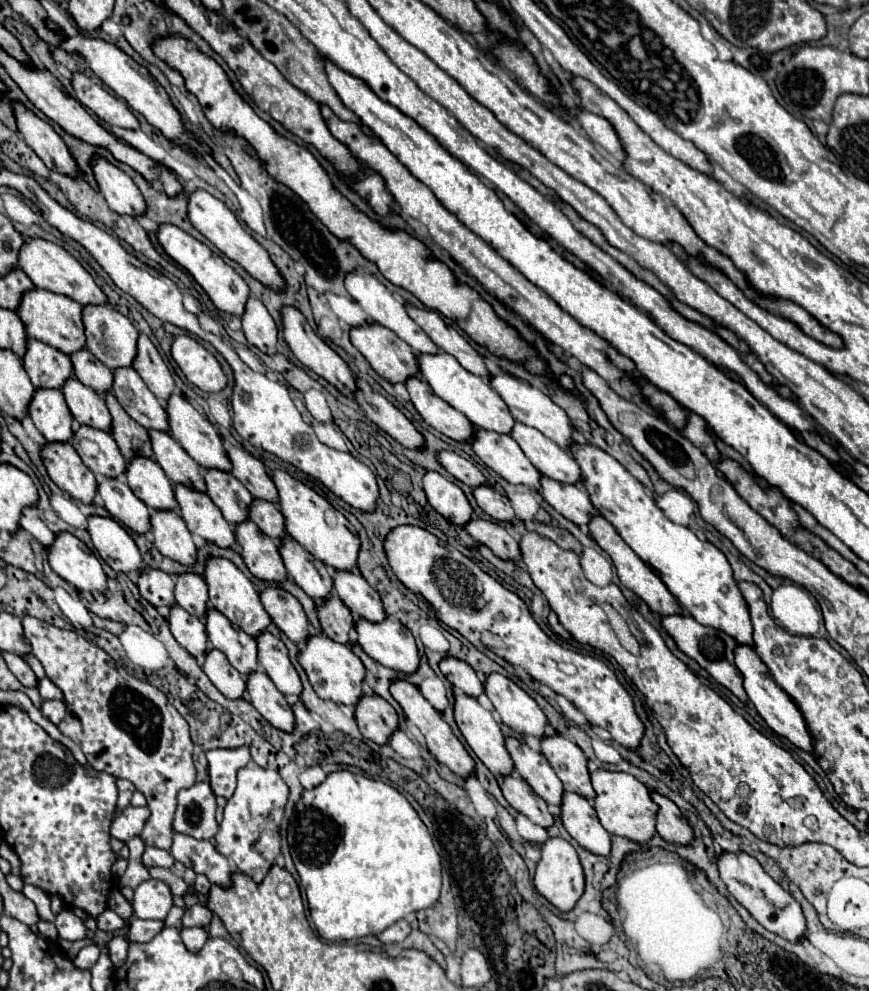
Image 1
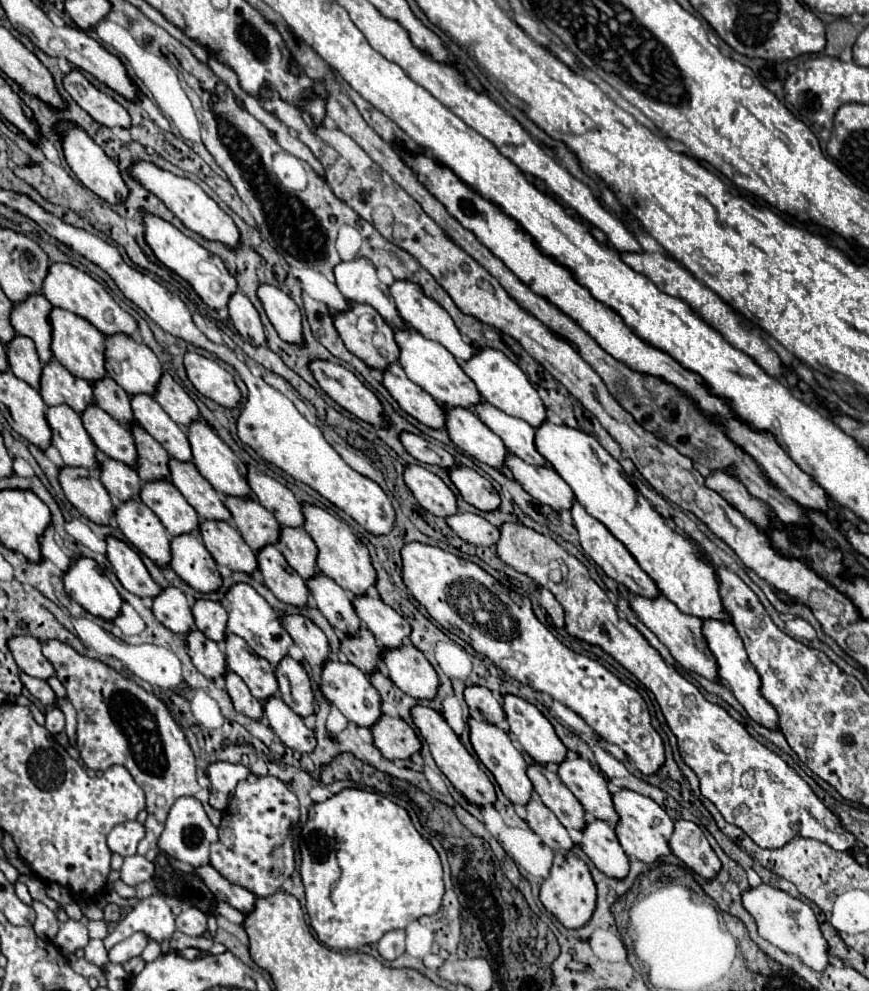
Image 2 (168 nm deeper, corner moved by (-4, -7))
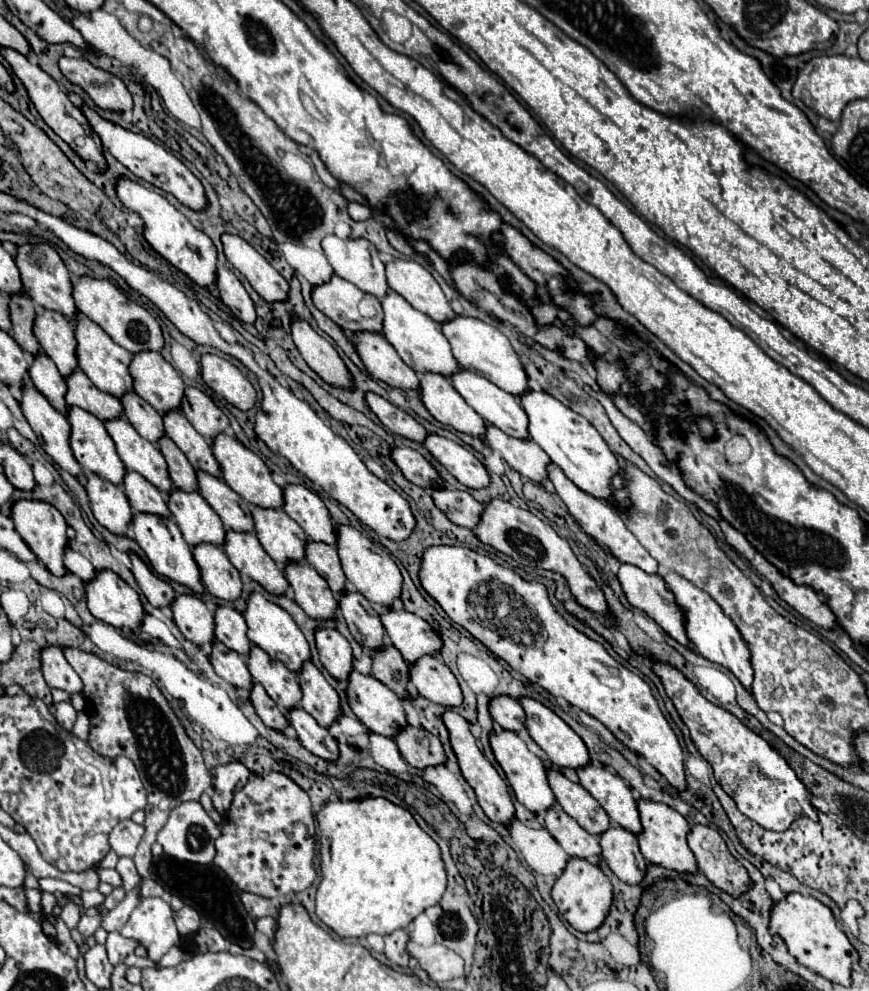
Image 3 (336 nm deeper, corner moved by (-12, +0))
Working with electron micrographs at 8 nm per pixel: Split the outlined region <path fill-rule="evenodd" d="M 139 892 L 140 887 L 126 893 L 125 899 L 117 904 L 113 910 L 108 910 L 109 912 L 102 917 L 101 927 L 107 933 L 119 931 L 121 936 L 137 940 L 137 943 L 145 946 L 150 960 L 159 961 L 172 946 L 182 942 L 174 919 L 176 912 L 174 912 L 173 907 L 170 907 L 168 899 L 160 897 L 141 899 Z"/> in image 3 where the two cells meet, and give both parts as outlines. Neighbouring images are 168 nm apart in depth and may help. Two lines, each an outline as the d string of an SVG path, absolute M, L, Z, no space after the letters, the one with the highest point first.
M140 887L134 888L132 892L126 893L125 899L117 904L113 910L108 910L102 917L101 927L108 932L121 931L123 925L129 920L131 913L141 902Z
M148 897L141 899L119 934L137 940L145 946L148 958L159 961L172 947L181 944L173 907L168 899Z

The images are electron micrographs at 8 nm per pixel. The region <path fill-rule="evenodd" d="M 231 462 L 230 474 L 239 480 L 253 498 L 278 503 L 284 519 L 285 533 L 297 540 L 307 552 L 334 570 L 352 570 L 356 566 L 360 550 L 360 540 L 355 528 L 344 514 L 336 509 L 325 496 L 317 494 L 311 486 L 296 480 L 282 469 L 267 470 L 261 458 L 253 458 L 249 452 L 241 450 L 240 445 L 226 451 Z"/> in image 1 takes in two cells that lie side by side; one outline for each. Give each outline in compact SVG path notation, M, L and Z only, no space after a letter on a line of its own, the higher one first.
M240 445L226 451L231 462L230 474L239 480L253 498L278 503L278 492L271 481L261 458L253 458L249 452L241 450Z
M270 469L268 475L278 492L278 507L284 519L285 533L297 540L307 552L334 570L352 570L356 566L360 540L355 528L344 514L325 496L317 494L311 486L296 480L282 469Z

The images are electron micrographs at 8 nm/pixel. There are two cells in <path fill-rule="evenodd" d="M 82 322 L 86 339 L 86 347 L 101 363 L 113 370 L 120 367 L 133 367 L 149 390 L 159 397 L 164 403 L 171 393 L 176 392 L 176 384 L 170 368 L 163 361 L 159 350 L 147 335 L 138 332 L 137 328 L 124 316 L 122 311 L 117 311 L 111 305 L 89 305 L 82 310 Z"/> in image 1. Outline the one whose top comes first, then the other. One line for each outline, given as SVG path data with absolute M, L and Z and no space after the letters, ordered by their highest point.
M89 305L82 310L82 322L86 339L86 347L101 363L113 370L120 367L132 367L136 356L136 344L139 337L137 328L124 316L122 311L117 311L111 305Z
M139 333L136 350L133 369L141 376L149 390L165 403L169 395L177 390L170 368L147 335Z

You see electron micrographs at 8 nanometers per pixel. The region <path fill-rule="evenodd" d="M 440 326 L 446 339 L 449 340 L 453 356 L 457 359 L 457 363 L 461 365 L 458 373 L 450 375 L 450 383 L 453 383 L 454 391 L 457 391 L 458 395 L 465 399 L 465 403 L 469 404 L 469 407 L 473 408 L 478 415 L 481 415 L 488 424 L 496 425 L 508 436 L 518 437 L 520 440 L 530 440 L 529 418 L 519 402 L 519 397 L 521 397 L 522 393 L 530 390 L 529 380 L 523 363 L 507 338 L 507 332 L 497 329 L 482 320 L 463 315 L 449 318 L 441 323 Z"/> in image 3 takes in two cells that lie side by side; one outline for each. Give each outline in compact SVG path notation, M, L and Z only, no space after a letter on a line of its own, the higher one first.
M457 315L441 323L443 334L449 340L453 356L461 369L469 369L469 372L477 373L479 376L493 381L497 387L512 396L521 397L529 389L527 372L518 354L513 350L507 332L500 330L476 318Z
M460 369L458 373L452 373L450 383L453 383L454 391L465 399L465 403L469 404L469 407L481 415L488 424L496 425L508 436L518 437L520 440L530 440L529 418L518 397L501 390L496 384L493 384L493 381L489 381L477 373L469 372L469 369Z

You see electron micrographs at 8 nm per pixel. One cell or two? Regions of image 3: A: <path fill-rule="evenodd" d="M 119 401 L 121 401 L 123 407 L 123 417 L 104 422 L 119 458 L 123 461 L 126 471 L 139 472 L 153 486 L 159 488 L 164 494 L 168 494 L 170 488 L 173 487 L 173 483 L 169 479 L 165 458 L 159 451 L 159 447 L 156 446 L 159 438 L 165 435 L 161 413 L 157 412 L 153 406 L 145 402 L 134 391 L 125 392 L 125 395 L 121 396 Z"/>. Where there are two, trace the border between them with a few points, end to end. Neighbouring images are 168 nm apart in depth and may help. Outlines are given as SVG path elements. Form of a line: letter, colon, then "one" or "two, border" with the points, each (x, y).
A: two, border (123, 417), (139, 434), (155, 443)

